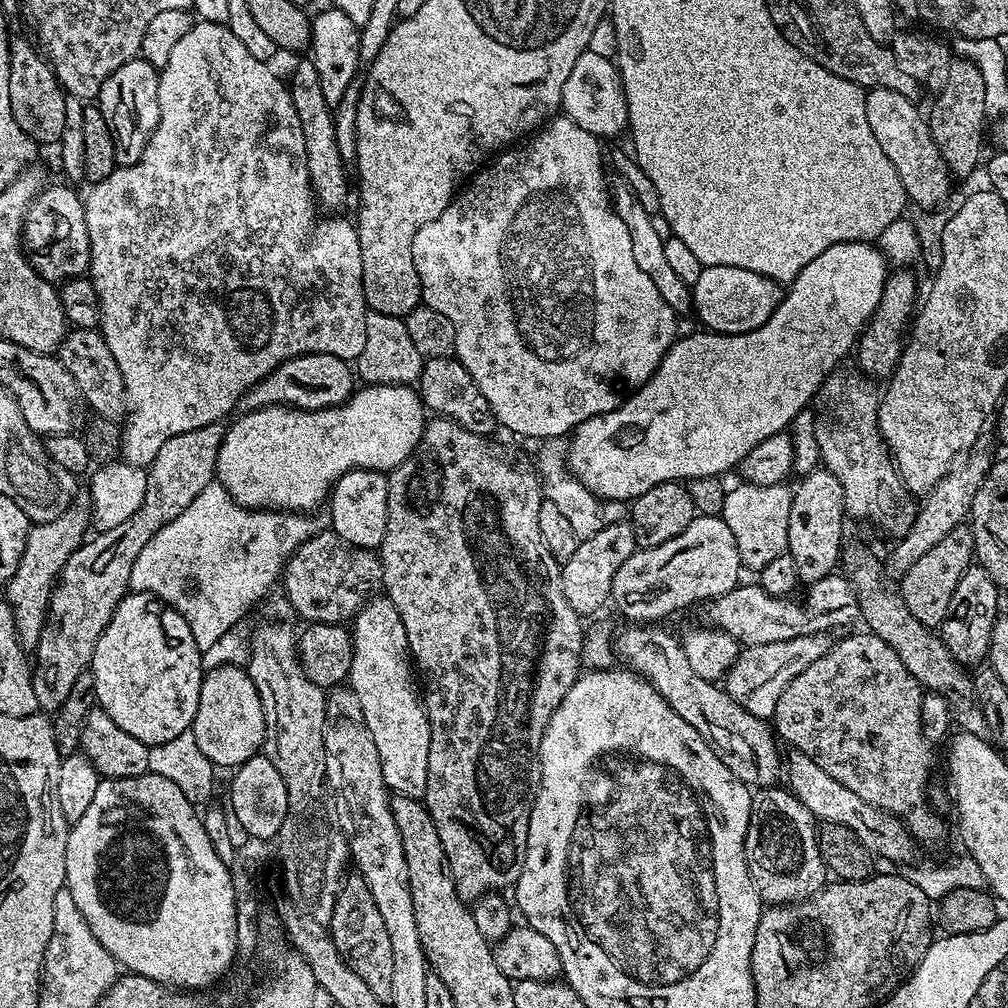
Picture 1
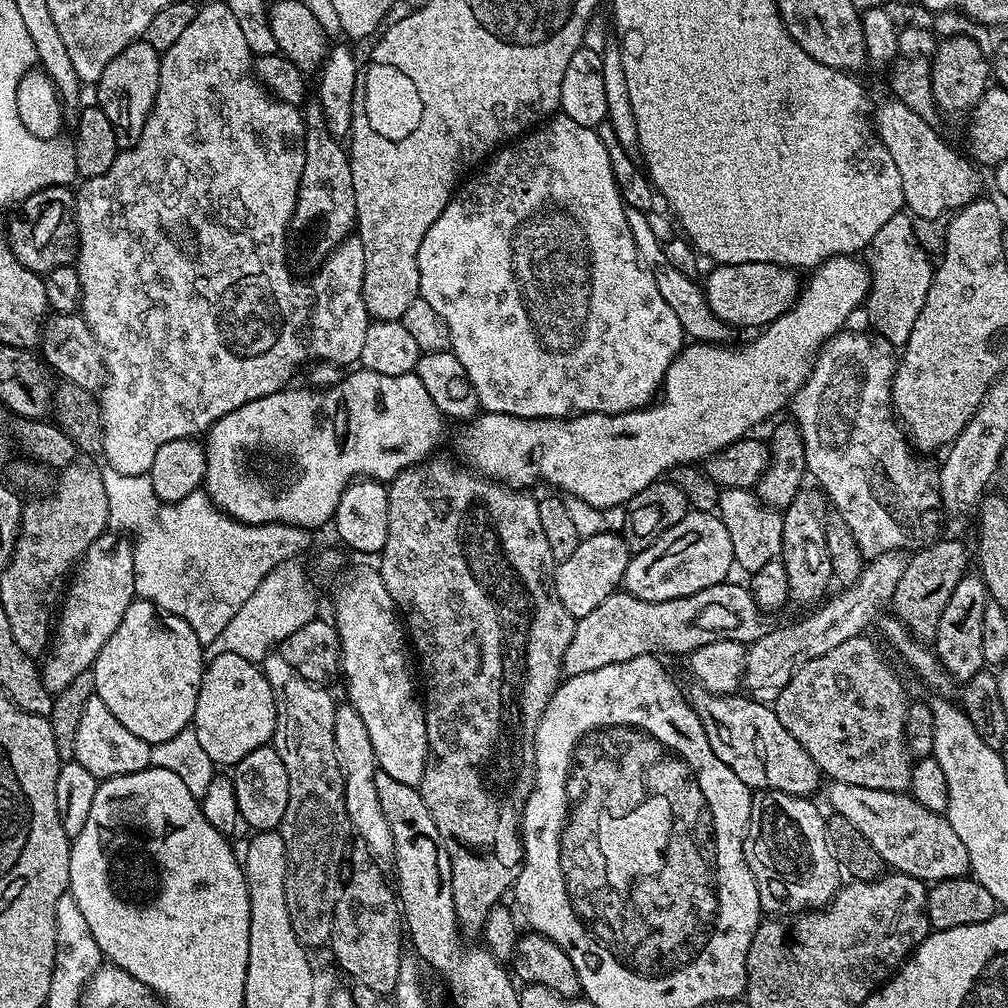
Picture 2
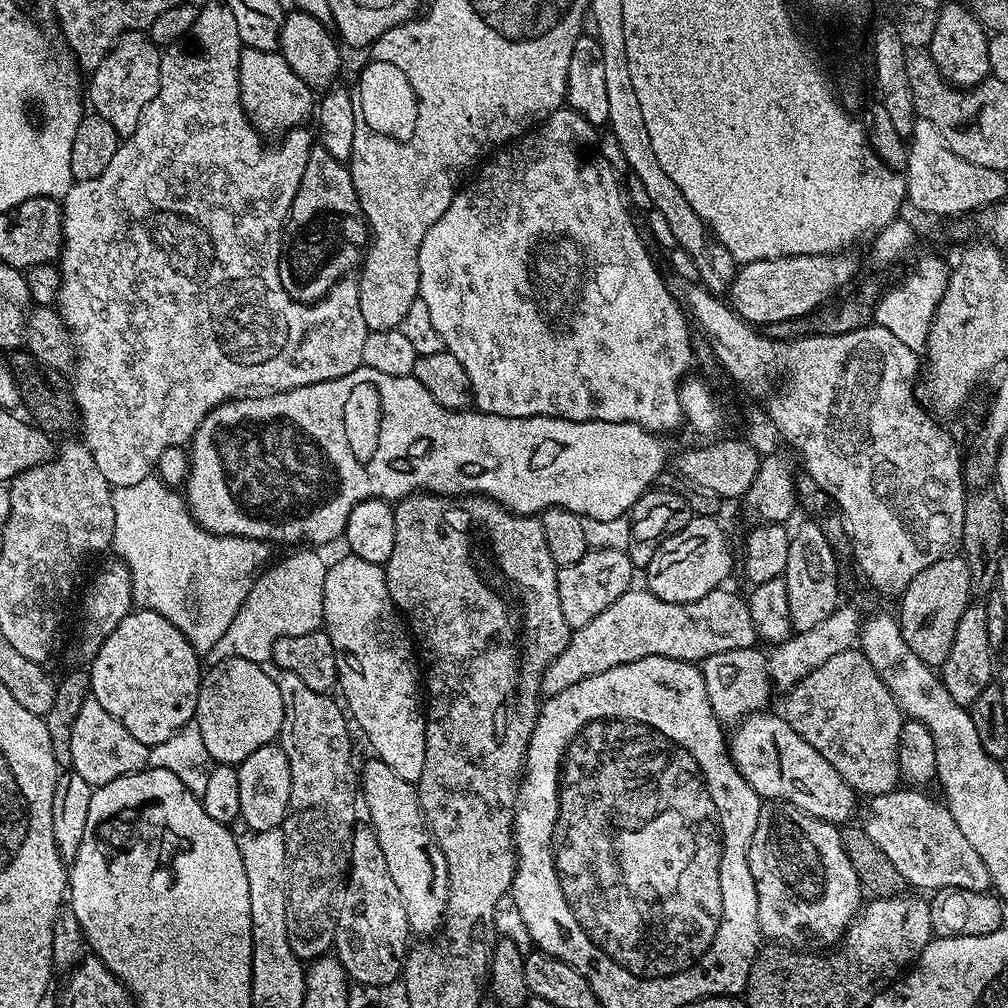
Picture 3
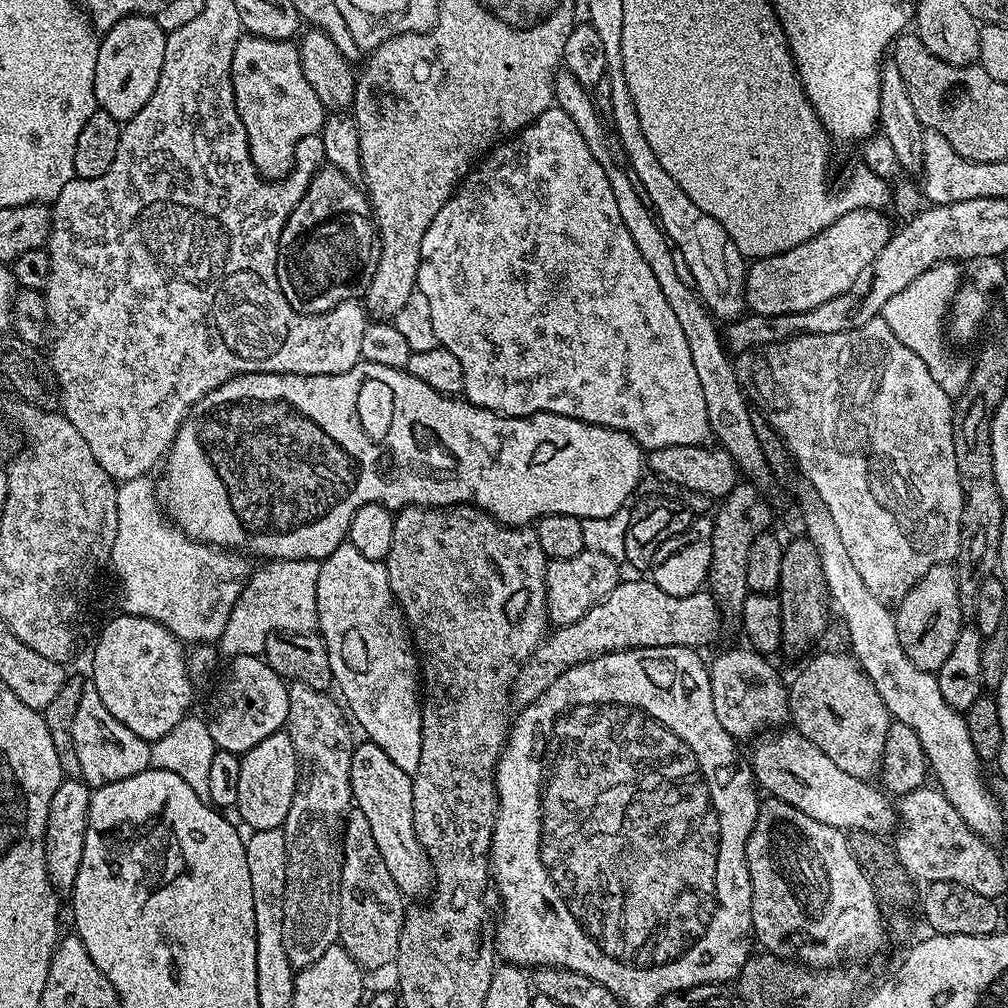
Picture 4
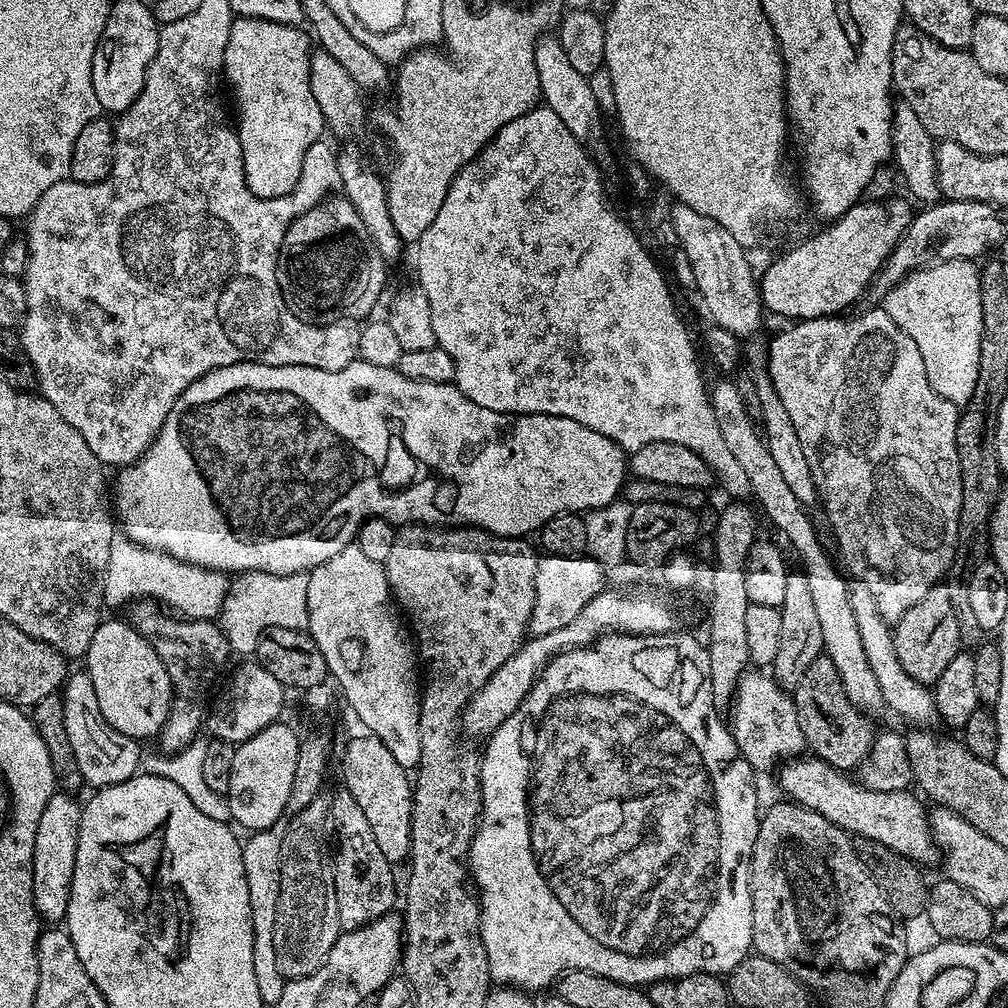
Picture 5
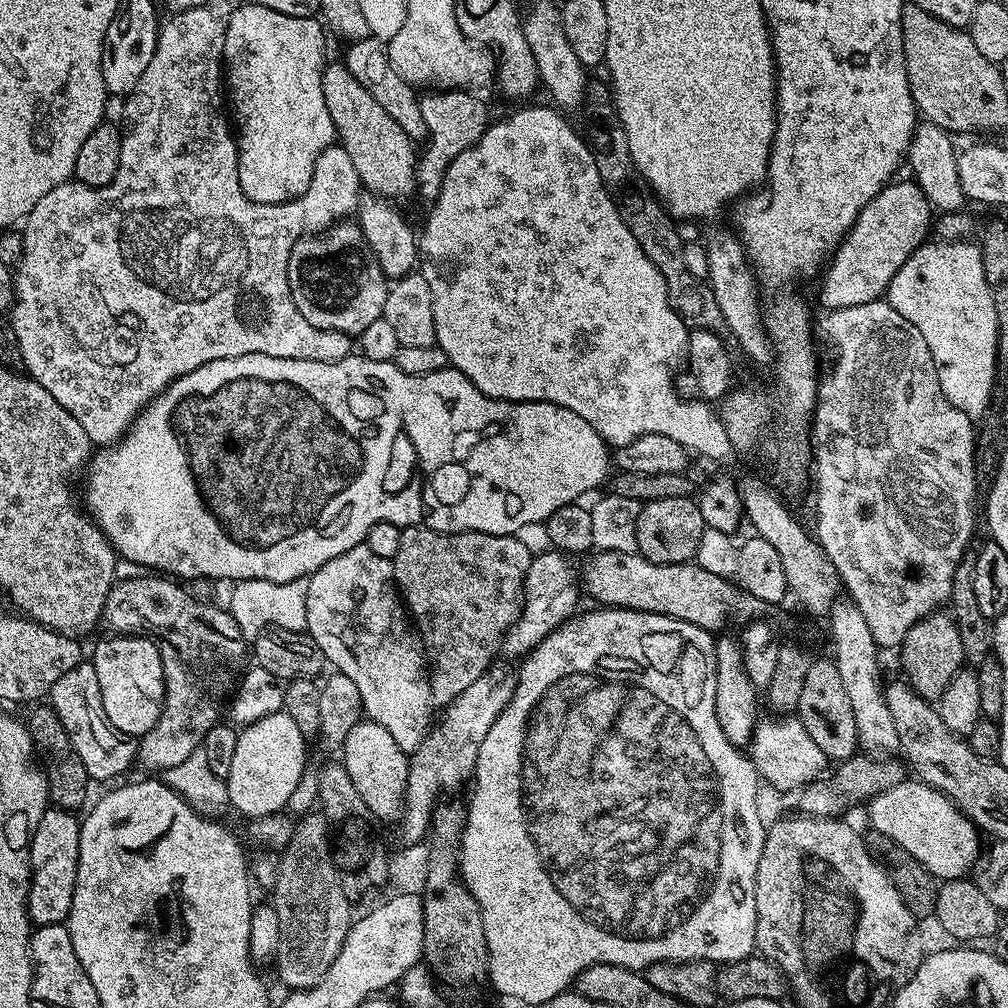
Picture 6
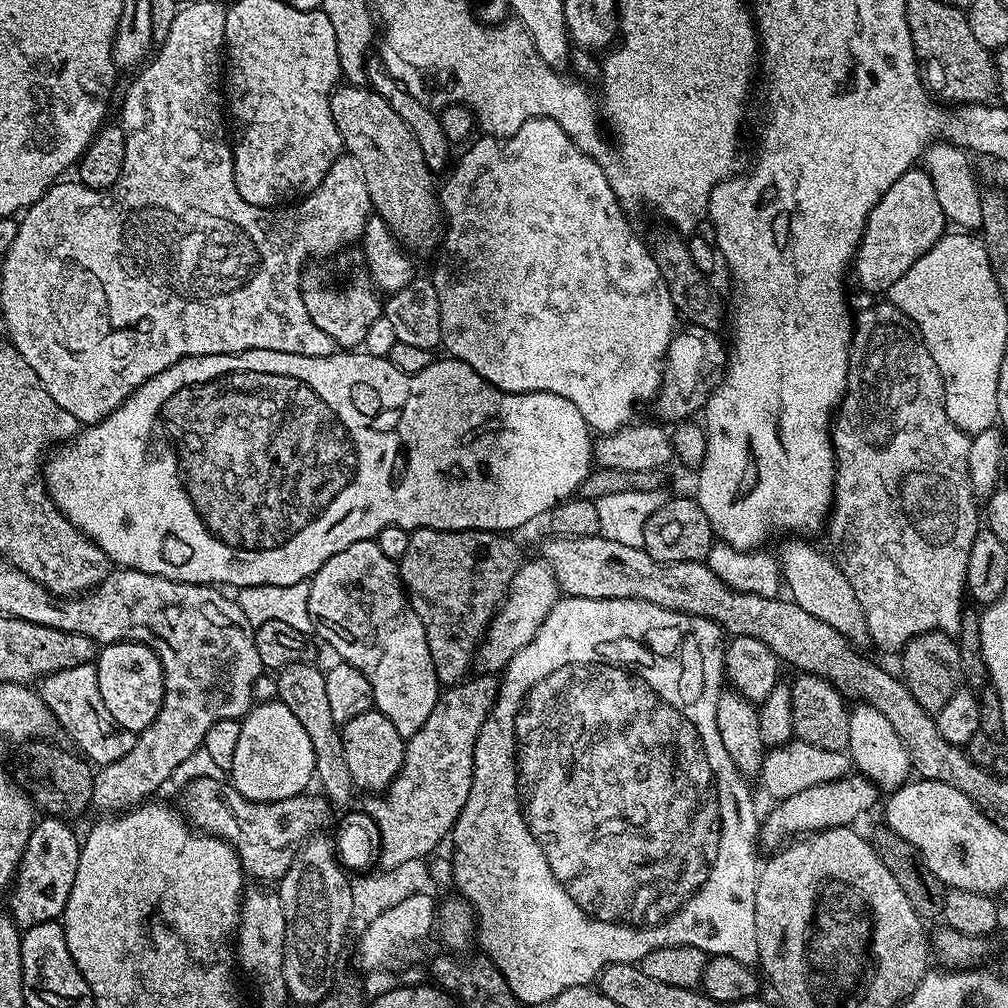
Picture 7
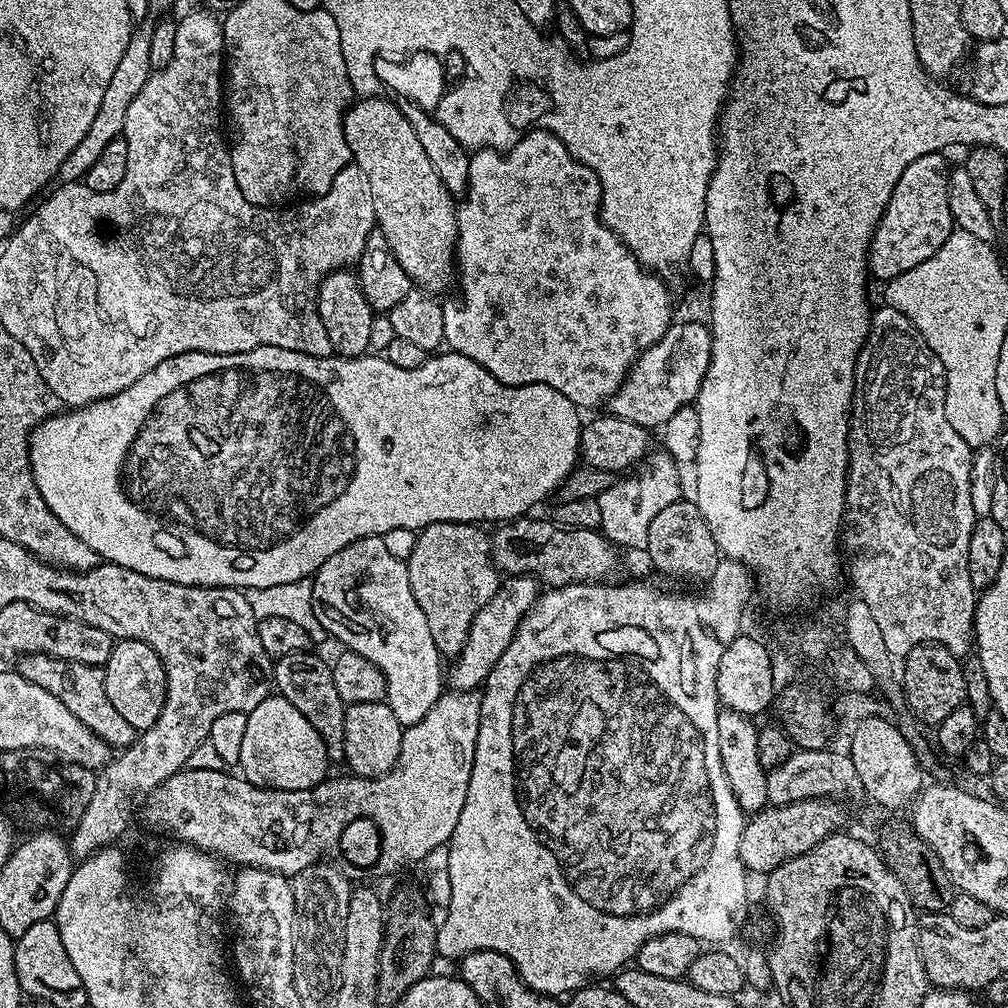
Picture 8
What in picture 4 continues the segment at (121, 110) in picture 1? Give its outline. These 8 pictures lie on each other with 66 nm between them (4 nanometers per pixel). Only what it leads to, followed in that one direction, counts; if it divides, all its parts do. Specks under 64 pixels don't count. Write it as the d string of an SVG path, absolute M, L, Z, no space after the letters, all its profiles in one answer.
M124 16L99 37L94 66L94 94L99 111L126 122L150 102L166 58L167 35L152 16Z

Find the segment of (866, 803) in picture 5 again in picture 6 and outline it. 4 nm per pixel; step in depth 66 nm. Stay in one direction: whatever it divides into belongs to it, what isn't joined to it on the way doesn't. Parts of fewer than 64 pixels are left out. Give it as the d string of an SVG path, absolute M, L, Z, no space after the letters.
M906 778L898 786L867 801L871 831L881 832L906 854L914 857L937 881L959 880L973 871L982 855L981 833L946 794L915 778Z

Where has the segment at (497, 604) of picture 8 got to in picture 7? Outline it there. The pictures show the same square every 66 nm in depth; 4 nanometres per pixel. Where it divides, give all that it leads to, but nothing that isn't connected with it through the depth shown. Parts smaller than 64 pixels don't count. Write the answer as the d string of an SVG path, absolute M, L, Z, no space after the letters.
M525 559L514 578L510 578L504 600L488 623L488 629L484 632L484 638L480 641L480 647L474 657L475 671L480 674L503 673L510 658L514 658L514 654L518 654L518 650L522 650L522 646L526 646L526 642L530 642L534 634L538 634L538 626L546 622L546 614L550 614L550 610L561 596L554 574L543 559Z

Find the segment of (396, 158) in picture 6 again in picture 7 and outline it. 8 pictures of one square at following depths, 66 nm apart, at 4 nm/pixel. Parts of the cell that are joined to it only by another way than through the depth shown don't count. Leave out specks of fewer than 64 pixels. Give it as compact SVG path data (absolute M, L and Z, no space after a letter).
M367 86L337 87L330 110L344 143L344 152L358 158L362 174L366 174L366 190L370 190L375 215L384 219L405 249L416 253L428 252L435 244L437 247L442 240L438 192L434 184L432 188L433 173L428 171L418 141L410 134L410 126L394 114L394 106L390 106L382 94Z

